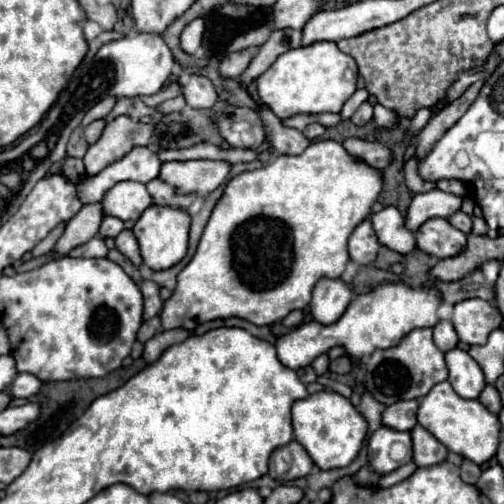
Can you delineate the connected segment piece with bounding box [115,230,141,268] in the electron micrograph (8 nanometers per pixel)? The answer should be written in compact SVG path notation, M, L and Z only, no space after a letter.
M123 230L117 238L115 238L115 246L117 246L117 250L127 258L127 260L131 260L131 264L133 266L141 266L141 262L139 262L139 246L137 246L137 240L135 240L135 236L133 236L133 232L131 230Z

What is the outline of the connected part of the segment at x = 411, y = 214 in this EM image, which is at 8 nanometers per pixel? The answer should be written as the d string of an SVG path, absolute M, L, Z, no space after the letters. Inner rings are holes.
M441 190L415 194L405 214L405 228L415 232L423 222L431 218L449 218L459 208L461 208L461 198Z

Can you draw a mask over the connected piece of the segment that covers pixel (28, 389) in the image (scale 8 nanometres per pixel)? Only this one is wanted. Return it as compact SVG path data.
M17 374L17 378L3 390L7 392L11 398L29 398L33 394L37 394L41 386L41 380L31 376L31 374Z

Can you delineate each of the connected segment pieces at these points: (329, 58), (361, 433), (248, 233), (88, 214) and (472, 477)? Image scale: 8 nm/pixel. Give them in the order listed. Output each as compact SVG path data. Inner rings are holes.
M315 42L281 54L271 68L257 78L257 96L271 112L285 120L295 114L339 112L345 100L357 90L355 60L343 54L335 42Z
M321 390L303 400L297 400L293 404L291 416L295 440L309 452L311 460L321 470L349 466L351 460L359 454L367 434L365 418L353 408L353 404L345 396L331 390Z
M333 140L313 142L303 154L277 156L277 160L259 170L239 174L227 184L225 194L217 202L195 256L179 272L177 288L173 296L165 300L159 314L159 330L177 328L179 316L189 316L195 324L237 316L255 326L269 326L293 310L303 310L311 300L317 280L339 278L345 272L349 262L349 234L369 216L379 192L381 174L349 156L345 148Z
M99 202L83 206L77 212L77 216L73 216L67 222L63 236L57 240L57 244L55 244L53 252L51 252L51 260L59 260L59 258L67 256L71 252L71 248L91 240L99 232L101 220L103 220L103 212L101 212Z
M465 460L463 466L461 466L461 478L463 478L467 484L475 486L477 480L479 480L479 476L481 476L481 468L479 468L475 462Z

